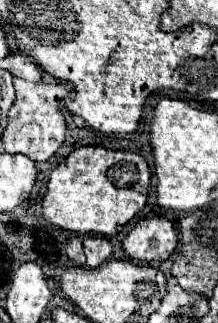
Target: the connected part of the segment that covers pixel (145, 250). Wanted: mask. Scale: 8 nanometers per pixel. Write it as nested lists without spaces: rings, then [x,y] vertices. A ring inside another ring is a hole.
[[[164,217],[142,219],[126,235],[122,245],[124,251],[136,261],[166,261],[178,245],[178,233],[174,223]]]

